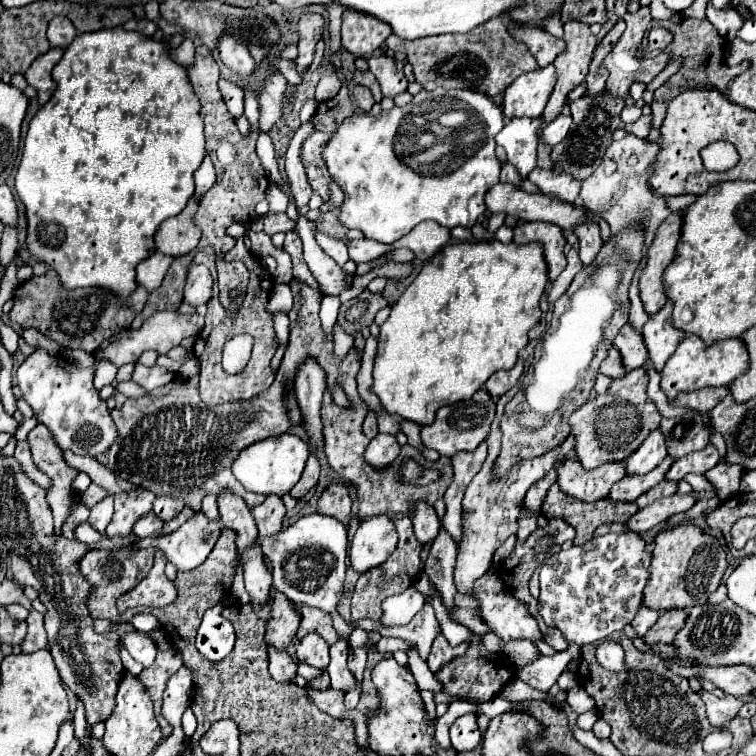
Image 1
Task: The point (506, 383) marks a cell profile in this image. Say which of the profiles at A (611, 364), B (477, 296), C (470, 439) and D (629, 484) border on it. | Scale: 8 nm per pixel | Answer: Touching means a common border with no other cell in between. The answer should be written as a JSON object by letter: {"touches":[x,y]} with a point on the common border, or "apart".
{"A":"apart","B":{"touches":[500,370]},"C":{"touches":[488,392]},"D":"apart"}

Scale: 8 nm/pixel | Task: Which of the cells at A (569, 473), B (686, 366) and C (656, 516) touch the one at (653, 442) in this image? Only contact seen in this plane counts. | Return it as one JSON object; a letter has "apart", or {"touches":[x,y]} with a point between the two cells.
{"A":{"touches":[624,467]},"B":"apart","C":"apart"}

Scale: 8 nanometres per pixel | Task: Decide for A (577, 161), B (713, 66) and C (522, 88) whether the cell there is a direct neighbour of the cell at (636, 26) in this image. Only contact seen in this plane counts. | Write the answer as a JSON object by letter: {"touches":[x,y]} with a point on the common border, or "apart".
{"A":{"touches":[611,97]},"B":{"touches":[668,53]},"C":"apart"}

